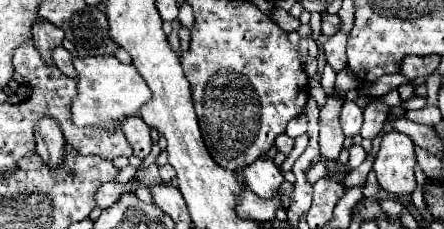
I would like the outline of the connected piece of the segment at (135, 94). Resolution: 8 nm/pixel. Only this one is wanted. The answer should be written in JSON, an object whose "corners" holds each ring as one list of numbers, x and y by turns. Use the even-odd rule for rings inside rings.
{"corners":[[73,53,71,61,77,71,77,97,71,101,71,121,75,127,101,125,105,129,113,129,113,121,139,115,141,105,151,99,151,91,139,71,133,65,121,63,113,55,79,57]]}

